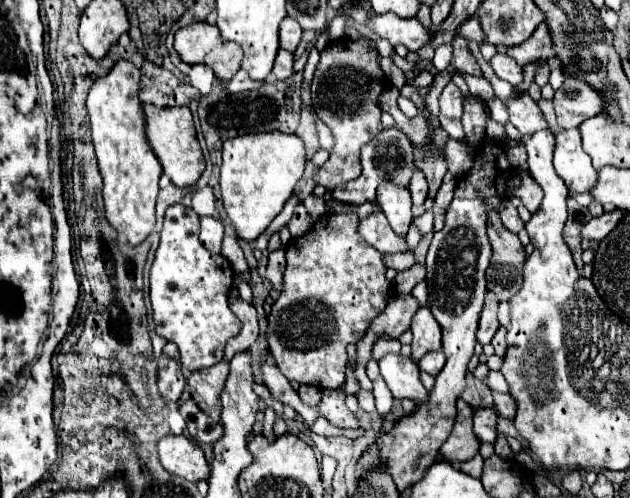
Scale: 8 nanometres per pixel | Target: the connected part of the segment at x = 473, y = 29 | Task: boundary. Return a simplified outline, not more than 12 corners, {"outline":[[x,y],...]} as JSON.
{"outline":[[475,16],[460,27],[464,39],[483,43],[486,40]]}

